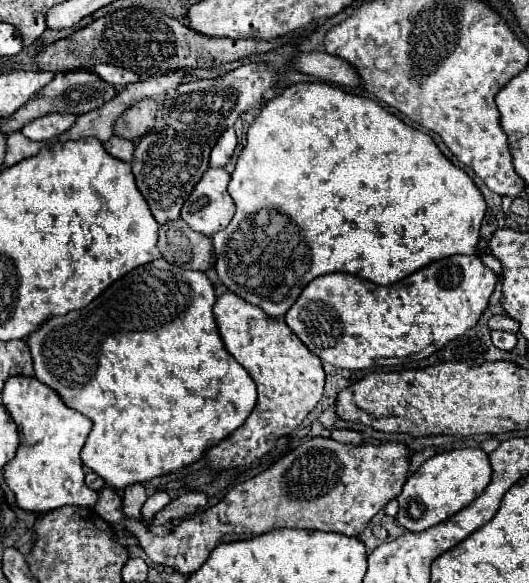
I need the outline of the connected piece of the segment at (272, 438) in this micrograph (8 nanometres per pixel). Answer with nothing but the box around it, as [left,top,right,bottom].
[203,292,325,474]

